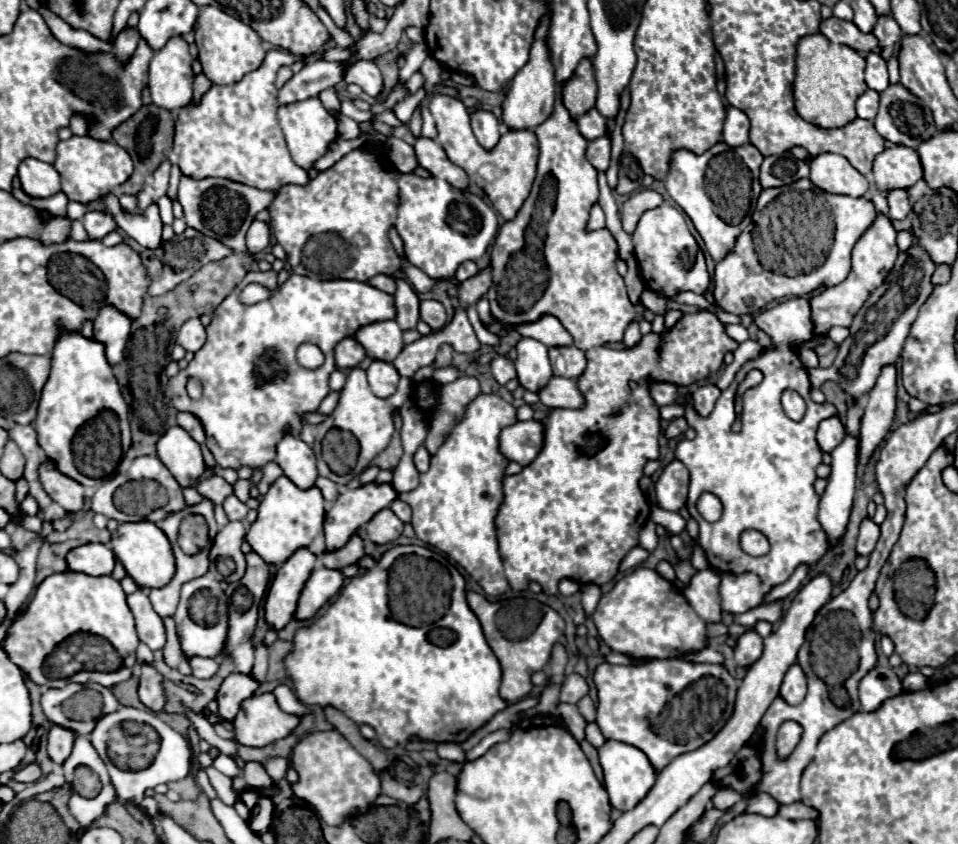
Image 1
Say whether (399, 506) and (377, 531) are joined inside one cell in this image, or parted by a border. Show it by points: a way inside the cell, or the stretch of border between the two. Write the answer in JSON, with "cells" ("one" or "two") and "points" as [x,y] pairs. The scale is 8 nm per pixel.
{"cells":"two","points":[[389,508],[398,516],[398,519],[400,519],[400,521],[404,522],[405,524]]}

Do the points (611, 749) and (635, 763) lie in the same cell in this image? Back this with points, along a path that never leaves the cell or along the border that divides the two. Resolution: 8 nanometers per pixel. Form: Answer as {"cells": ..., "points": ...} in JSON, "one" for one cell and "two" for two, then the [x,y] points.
{"cells":"one","points":[[631,759]]}

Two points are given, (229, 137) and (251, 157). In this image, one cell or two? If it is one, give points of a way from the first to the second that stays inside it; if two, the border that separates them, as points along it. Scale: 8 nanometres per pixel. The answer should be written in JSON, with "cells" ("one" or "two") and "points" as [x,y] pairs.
{"cells":"one","points":[[251,153]]}

